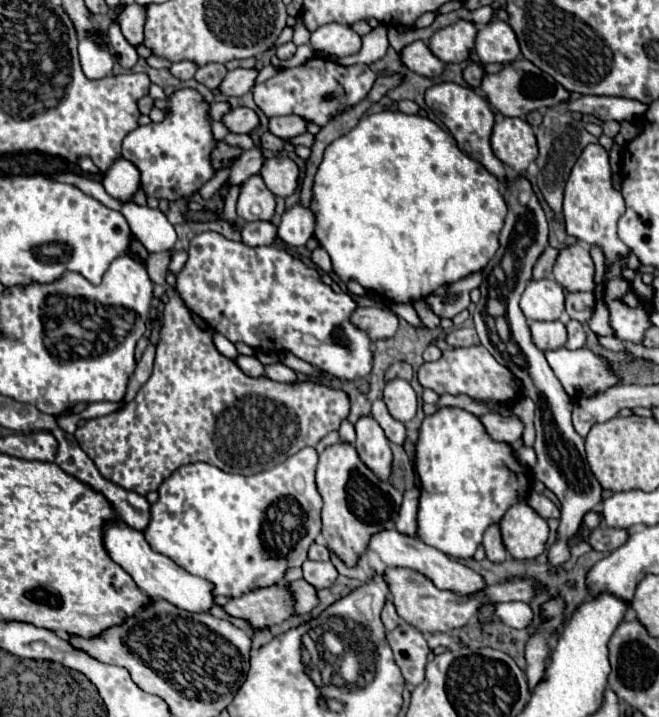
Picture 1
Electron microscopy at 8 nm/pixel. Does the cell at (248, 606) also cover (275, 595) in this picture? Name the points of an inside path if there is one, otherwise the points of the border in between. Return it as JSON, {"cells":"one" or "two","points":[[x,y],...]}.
{"cells":"one","points":[[260,596]]}

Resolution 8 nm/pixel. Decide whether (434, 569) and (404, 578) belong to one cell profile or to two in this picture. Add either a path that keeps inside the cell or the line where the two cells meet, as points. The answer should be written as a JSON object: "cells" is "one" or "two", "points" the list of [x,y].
{"cells":"two","points":[[387,567],[411,568],[430,578],[438,588],[451,590],[459,595],[470,595],[481,591],[482,588],[487,586]]}

